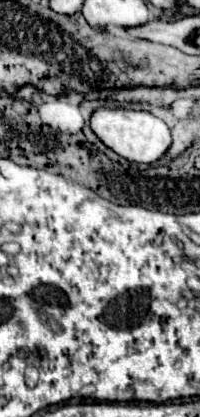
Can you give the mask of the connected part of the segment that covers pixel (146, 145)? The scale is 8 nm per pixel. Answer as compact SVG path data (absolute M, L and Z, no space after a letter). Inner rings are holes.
M97 109L97 113L93 113L93 117L91 117L91 129L109 149L113 149L117 155L121 155L133 163L147 163L149 165L149 163L159 161L169 151L169 147L173 143L169 127L159 117L155 117L147 111Z

